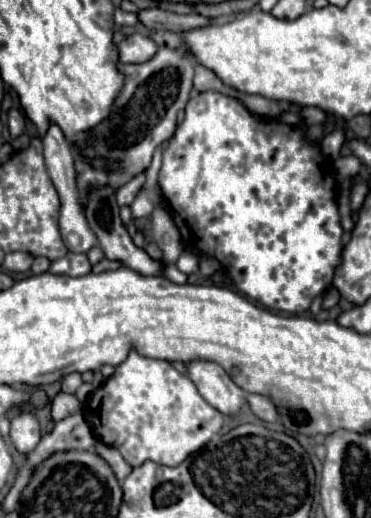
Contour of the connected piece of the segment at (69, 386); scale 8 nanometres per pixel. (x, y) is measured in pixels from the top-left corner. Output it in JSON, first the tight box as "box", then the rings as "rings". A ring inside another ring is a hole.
{"box":[63,373,83,393],"rings":[[[69,373],[69,375],[63,377],[63,391],[65,393],[75,393],[81,383],[83,381],[81,381],[81,375],[79,373]]]}

